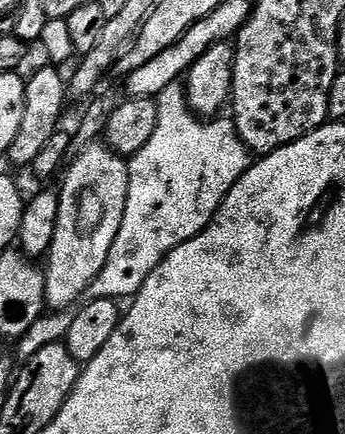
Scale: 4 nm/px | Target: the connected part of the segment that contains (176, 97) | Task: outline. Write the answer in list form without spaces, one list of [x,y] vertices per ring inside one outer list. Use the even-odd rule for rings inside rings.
[[[180,81],[167,84],[167,88],[157,94],[155,101],[159,112],[155,133],[143,148],[139,148],[137,154],[128,159],[129,191],[123,224],[119,228],[119,236],[115,236],[115,244],[111,244],[111,256],[107,256],[103,272],[99,272],[97,279],[89,286],[90,299],[129,300],[136,296],[143,288],[147,276],[155,272],[155,268],[169,253],[179,248],[179,244],[199,236],[199,232],[211,224],[227,192],[235,188],[237,181],[249,171],[251,165],[251,151],[237,131],[237,125],[225,116],[206,120],[194,114]]]

